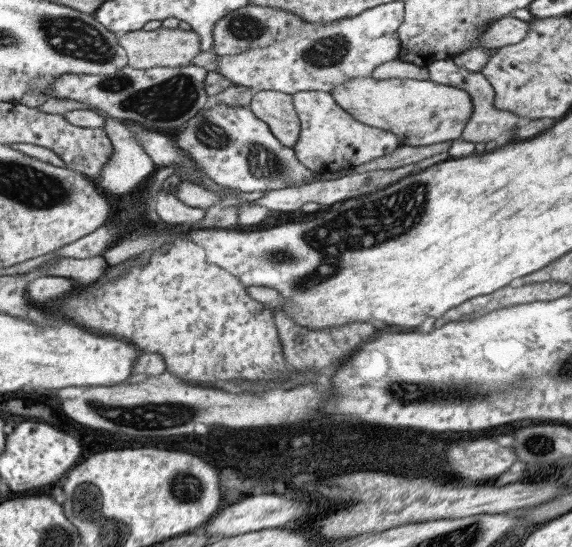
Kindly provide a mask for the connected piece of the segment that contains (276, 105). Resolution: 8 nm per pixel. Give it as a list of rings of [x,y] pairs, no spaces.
[[[260,90],[252,93],[248,109],[268,127],[282,146],[292,149],[299,138],[300,120],[293,108],[292,95]]]

